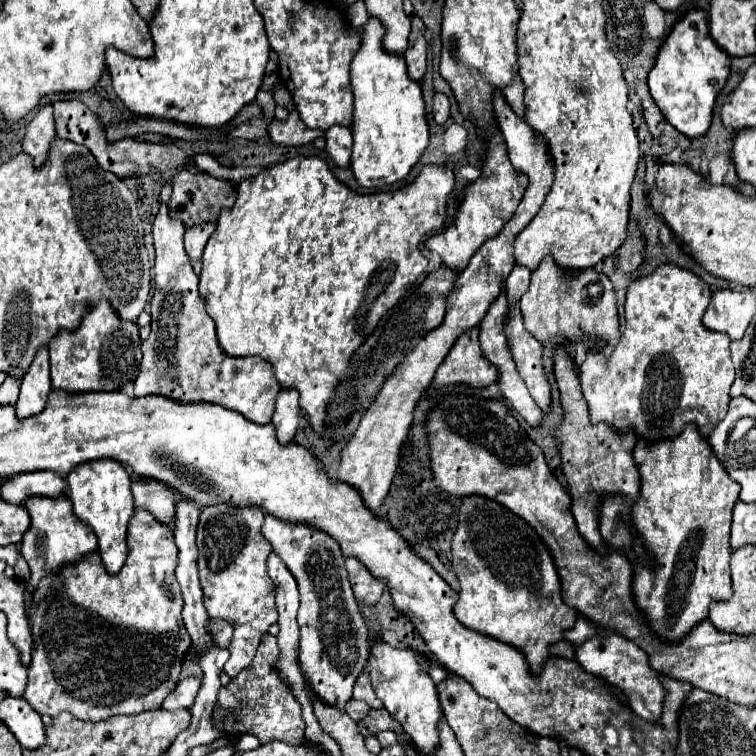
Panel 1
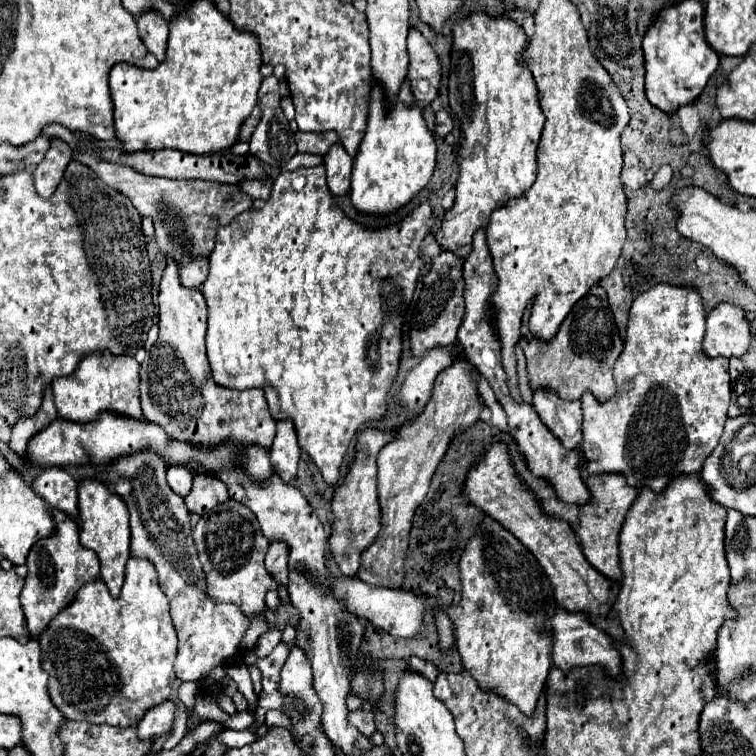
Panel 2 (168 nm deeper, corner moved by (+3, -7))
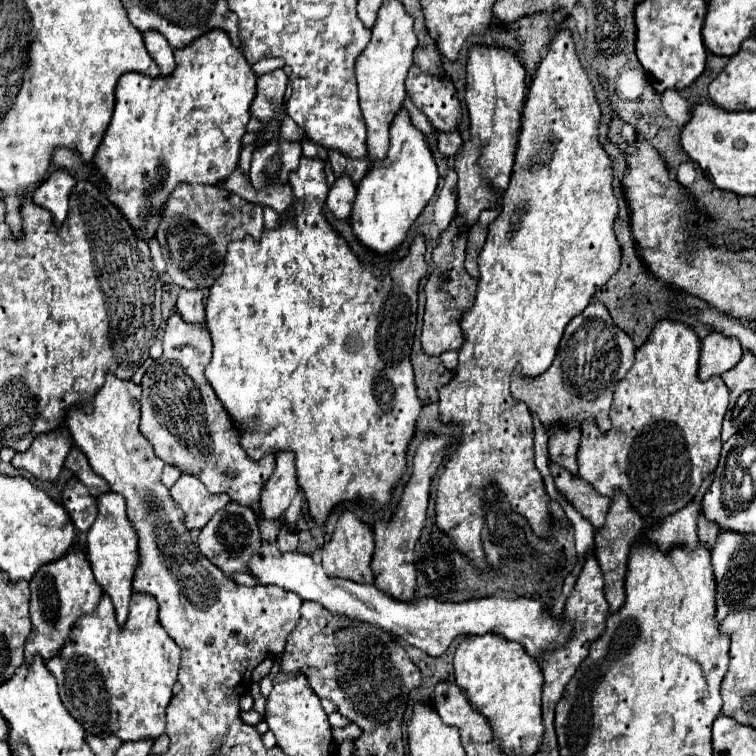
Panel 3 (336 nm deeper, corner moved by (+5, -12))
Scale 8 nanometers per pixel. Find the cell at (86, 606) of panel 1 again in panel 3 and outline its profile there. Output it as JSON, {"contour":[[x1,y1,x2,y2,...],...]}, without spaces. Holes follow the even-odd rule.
{"contour":[[103,594,99,608,77,620,63,652,51,658,47,668,57,678,65,708,87,734,115,734,121,742,137,742,165,734,165,708,173,698,179,660,181,648,161,628,151,596,133,596,131,614,121,630,111,598]]}

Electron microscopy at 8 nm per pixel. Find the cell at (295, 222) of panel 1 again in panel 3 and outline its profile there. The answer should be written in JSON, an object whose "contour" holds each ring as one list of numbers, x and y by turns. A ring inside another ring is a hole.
{"contour":[[303,156,303,158,301,158,301,166,299,166,299,170,291,172,291,176,289,176,289,184,291,184,291,188,293,188,293,194,297,196,295,210,289,214,289,218,287,218,277,230,265,230,263,236,261,236,261,240,259,240,259,244,253,242,251,236,247,236,243,242,233,242,233,244,229,244,229,250,227,250,227,262,225,262,223,276,221,276,221,278,213,284,213,288,209,290,207,308,205,308,205,310,207,310,207,330,209,330,211,338,213,338,213,358,211,358,211,362,209,362,207,370,205,370,205,376,207,376,209,384,213,386,213,390,217,392,217,398,223,402,223,406,225,406,227,414,231,416,233,424,237,426,241,446,245,448,245,452,247,452,253,460,261,460,261,458,267,456,267,454,277,454,277,452,285,452,285,450,289,450,289,452,295,454,295,466,297,466,297,484,299,484,299,490,303,490,303,494,305,494,305,498,307,498,311,518,313,518,319,526,323,526,325,520,327,520,327,516,329,516,329,514,333,512,333,508,339,506,339,504,353,504,353,502,357,502,357,500,365,500,365,502,387,500,387,502,391,502,391,494,393,494,395,486,399,484,399,480,401,480,403,474,407,472,407,460,405,460,405,454,407,454,407,446,409,446,409,442,411,442,411,438,413,438,413,434,415,434,415,422,417,422,419,412,421,412,421,408,423,408,423,402,421,402,421,398,417,396,415,376,413,376,413,366,411,366,411,358,409,358,409,356,411,356,411,346,413,346,413,336,415,336,415,322,417,322,417,288,419,288,419,280,427,274,427,262,425,262,425,256,423,256,423,254,425,254,425,240,423,240,423,236,417,236,417,238,413,240,407,258,399,262,401,266,397,266,397,270,391,270,391,286,383,286,381,280,383,280,385,270,377,270,377,268,367,268,367,266,363,266,363,264,355,258,355,254,351,252,351,248,347,246,347,242,345,242,345,240,343,240,343,238,341,238,341,236,329,226,329,222,325,220,325,212,330,212,325,208,325,202,329,192,329,186,325,175,325,162,323,162,321,158,305,158,305,156]]}

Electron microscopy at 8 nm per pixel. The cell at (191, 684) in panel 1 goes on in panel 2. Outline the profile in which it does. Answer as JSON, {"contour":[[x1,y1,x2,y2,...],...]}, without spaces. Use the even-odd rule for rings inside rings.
{"contour":[[169,699,149,709,139,723,139,739,151,739,151,737,159,737,161,733,165,733,173,725,175,709,177,709,175,703]]}

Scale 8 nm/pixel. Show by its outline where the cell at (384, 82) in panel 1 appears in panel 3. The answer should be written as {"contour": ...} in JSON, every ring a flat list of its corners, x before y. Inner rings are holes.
{"contour":[[401,110,391,124,391,144,387,156,371,164,371,172,357,188,357,200,351,212,351,228,357,240,373,254,395,252,433,198,437,180,437,164,425,142,425,136,411,124,409,114]]}

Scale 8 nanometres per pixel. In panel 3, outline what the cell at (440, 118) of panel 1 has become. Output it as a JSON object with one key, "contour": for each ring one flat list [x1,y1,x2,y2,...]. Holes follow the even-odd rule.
{"contour":[[439,132,439,152,443,156,455,156,463,146,463,138,459,132]]}

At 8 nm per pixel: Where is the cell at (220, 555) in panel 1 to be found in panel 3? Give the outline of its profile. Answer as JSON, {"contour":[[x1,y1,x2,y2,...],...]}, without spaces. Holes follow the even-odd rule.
{"contour":[[229,502,223,510,219,510,211,522,205,524,205,528,199,534,199,550,217,564,225,574,231,572,247,572,247,562,255,554,255,550,261,544,257,516,253,508]]}

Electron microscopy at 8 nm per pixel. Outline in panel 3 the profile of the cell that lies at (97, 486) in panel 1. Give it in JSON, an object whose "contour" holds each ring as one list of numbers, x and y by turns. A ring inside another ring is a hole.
{"contour":[[107,492,97,498,99,502,99,514,95,524,91,526,87,534,87,556,95,574,97,584,103,588,105,594,109,594,115,612,117,612,117,624,123,628,127,616,129,616,129,602,133,594,133,576,139,566,139,550,137,550,137,532,131,520,127,520,127,508,123,496,115,492]]}

